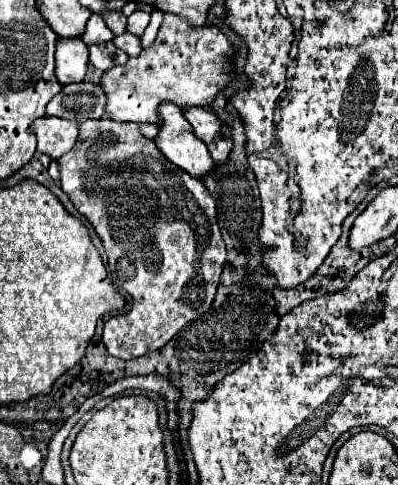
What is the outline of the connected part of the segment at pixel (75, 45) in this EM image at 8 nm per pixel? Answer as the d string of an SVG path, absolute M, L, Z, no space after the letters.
M57 38L57 50L55 50L55 76L61 82L61 86L83 82L87 74L87 62L89 52L83 40L61 40Z

